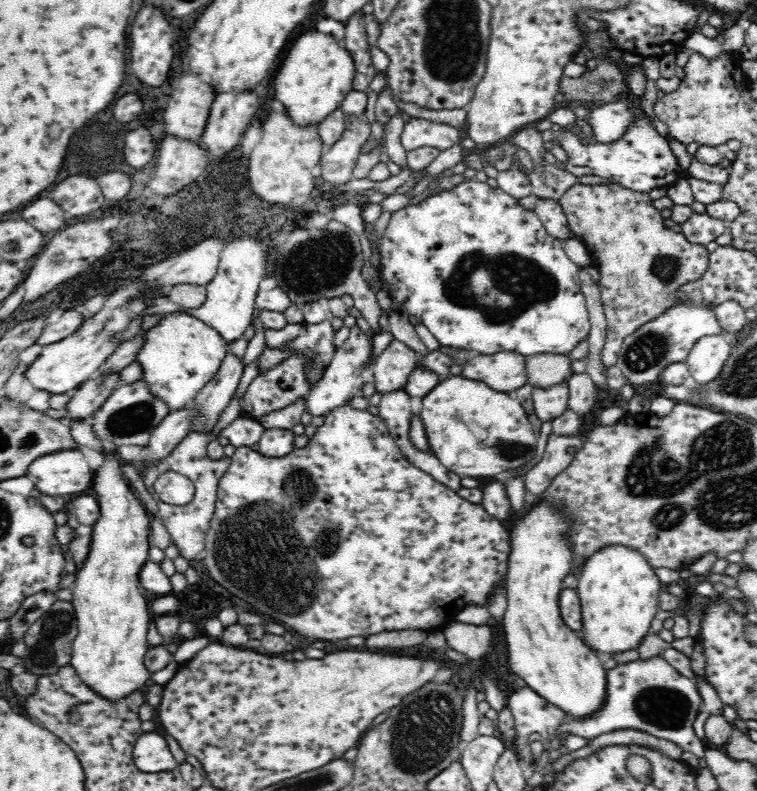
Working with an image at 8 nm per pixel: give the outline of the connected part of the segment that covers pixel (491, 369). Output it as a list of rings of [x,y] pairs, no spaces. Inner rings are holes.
[[[499,352],[492,356],[474,354],[464,364],[461,375],[472,380],[482,380],[500,392],[518,390],[529,384],[528,367],[523,354]]]

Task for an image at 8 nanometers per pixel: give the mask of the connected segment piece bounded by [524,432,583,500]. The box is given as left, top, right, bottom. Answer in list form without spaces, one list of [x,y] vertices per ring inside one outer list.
[[[550,433],[546,439],[541,461],[524,474],[529,500],[544,493],[555,476],[558,476],[572,462],[575,452],[583,445],[576,435]]]

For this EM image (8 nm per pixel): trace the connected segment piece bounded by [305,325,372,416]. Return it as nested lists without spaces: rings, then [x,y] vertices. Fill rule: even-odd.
[[[357,325],[349,328],[347,340],[337,348],[330,366],[322,372],[322,377],[316,382],[312,392],[308,394],[305,410],[314,416],[326,415],[328,412],[340,408],[340,406],[348,405],[353,398],[361,395],[362,387],[365,384],[362,380],[362,370],[372,362],[371,354],[372,343],[370,344],[370,338]]]

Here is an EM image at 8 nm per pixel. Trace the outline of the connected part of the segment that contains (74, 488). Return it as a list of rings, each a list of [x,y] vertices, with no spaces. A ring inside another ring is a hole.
[[[71,448],[37,458],[26,477],[36,483],[42,494],[70,498],[91,486],[92,473],[85,454]]]

